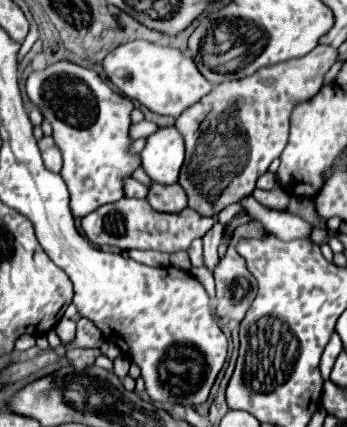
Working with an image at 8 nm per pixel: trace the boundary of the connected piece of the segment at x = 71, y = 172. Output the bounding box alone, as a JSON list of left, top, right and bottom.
[26,59,140,219]

